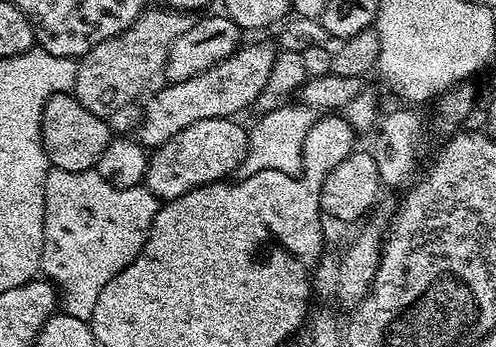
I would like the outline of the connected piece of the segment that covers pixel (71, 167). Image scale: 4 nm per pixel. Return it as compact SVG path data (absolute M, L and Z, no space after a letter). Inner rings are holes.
M69 91L54 93L43 106L40 121L40 142L49 163L58 170L80 172L93 169L112 139L105 119L83 108Z

